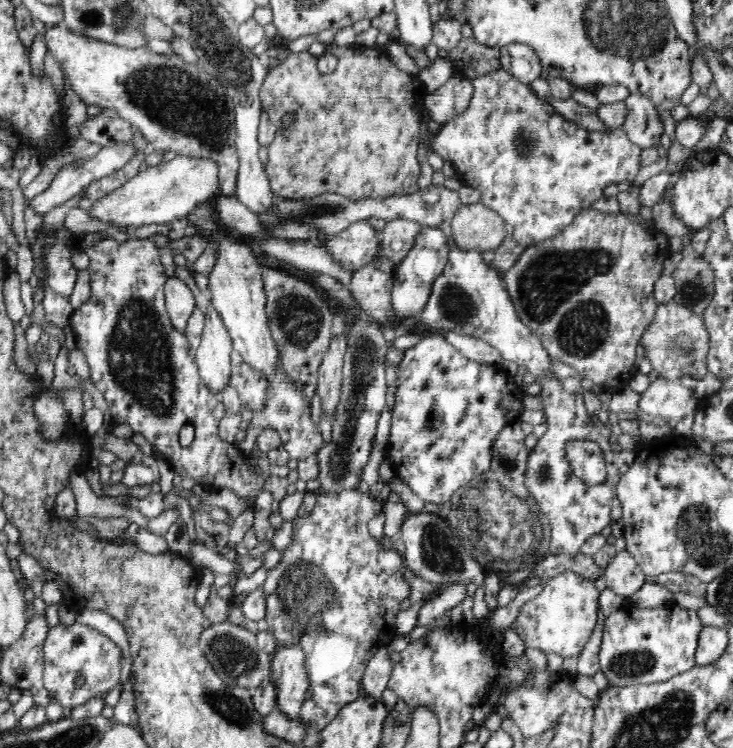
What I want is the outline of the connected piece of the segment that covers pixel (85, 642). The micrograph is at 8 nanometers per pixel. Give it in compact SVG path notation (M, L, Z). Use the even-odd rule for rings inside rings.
M78 622L54 626L47 635L43 651L44 688L50 693L51 701L60 703L63 708L81 707L82 704L105 696L120 683L122 652L108 636L104 636L90 626L84 626ZM76 639L81 641L77 643ZM80 674L85 681L81 687L76 687L74 679Z

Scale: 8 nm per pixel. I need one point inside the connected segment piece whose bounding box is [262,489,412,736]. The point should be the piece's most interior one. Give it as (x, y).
(337, 592)

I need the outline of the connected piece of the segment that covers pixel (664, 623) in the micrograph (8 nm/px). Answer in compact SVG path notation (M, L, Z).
M626 600L618 612L606 617L598 651L599 670L608 679L608 688L661 683L690 670L702 628L696 610L682 609L673 601L662 608L642 608Z

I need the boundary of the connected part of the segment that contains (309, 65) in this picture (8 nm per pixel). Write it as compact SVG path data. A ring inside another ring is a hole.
M334 42L326 45L324 53L332 54L338 59L336 69L332 74L322 74L316 67L317 57L309 55L308 52L300 52L300 66L294 68L294 56L290 53L287 58L275 66L269 68L269 73L261 87L259 98L264 113L274 125L280 123L280 118L284 114L294 114L296 120L292 122L290 128L279 128L276 132L274 142L268 146L268 160L266 160L265 171L269 178L269 185L276 197L287 198L288 200L298 200L298 198L314 198L318 194L341 194L350 200L362 200L364 198L386 198L388 196L404 196L404 194L414 194L418 192L418 177L420 176L420 164L417 160L418 152L418 126L424 118L420 116L424 104L416 104L416 88L422 86L416 78L400 70L388 57L384 46L375 44L374 46L352 44L349 47L339 47Z

